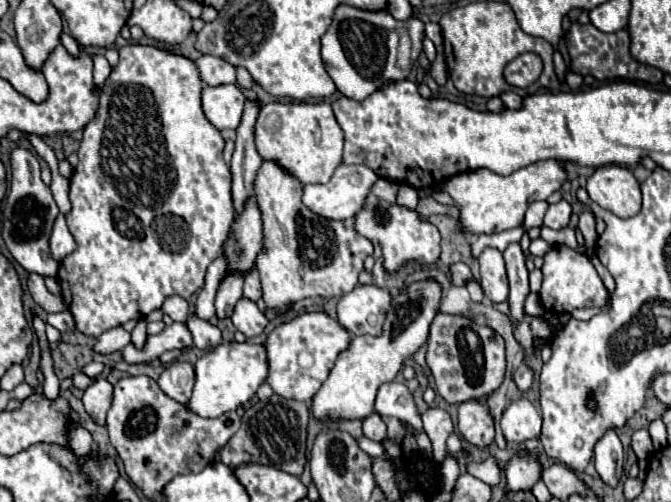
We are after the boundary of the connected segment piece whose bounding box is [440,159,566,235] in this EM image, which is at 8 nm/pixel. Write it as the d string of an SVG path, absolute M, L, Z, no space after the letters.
M548 159L538 161L536 165L526 165L508 177L500 177L498 173L488 173L488 169L476 169L476 173L460 173L460 177L448 177L442 191L450 193L460 209L460 229L464 233L476 235L490 235L506 229L520 227L524 221L524 211L536 199L548 199L554 191L562 187L566 181L566 171L562 169L560 161Z

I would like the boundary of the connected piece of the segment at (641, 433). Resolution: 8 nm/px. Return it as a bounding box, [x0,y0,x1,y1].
[632,429,654,459]

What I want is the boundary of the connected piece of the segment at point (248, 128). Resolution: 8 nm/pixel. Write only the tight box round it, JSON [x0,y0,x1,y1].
[232,101,262,213]

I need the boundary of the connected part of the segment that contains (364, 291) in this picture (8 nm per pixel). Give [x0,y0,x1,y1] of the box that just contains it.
[336,285,390,335]

